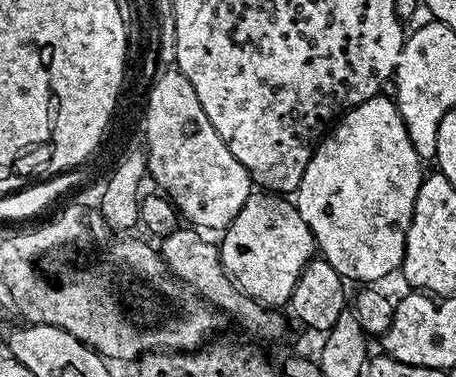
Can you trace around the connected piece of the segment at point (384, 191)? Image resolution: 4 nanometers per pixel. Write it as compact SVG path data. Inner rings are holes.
M371 96L339 117L335 127L317 144L316 152L306 166L306 174L302 174L302 182L294 193L298 214L302 214L302 222L310 226L322 259L330 262L345 281L361 280L359 283L364 286L375 285L380 282L376 280L384 280L391 272L401 271L406 234L410 230L422 179L420 155L410 142L410 134L402 114L396 109L395 99L388 97L387 100L386 96Z

